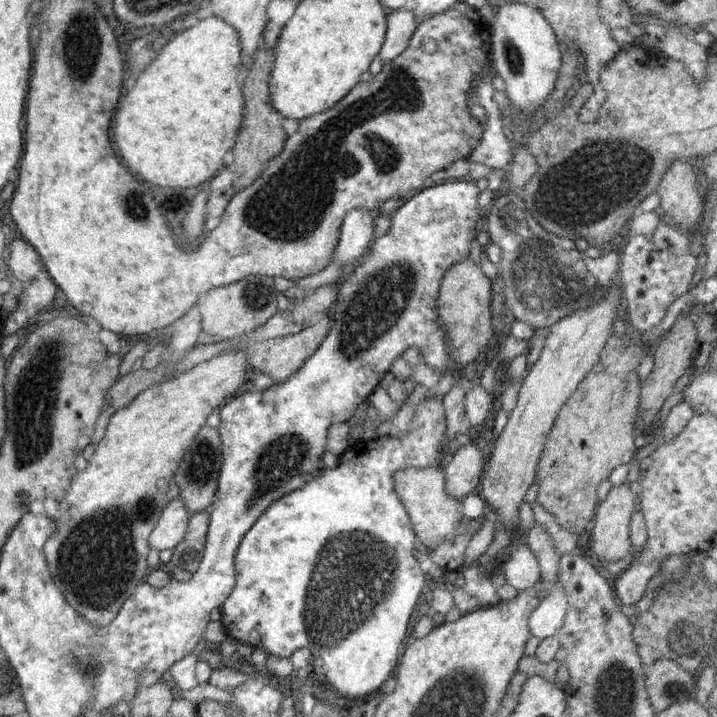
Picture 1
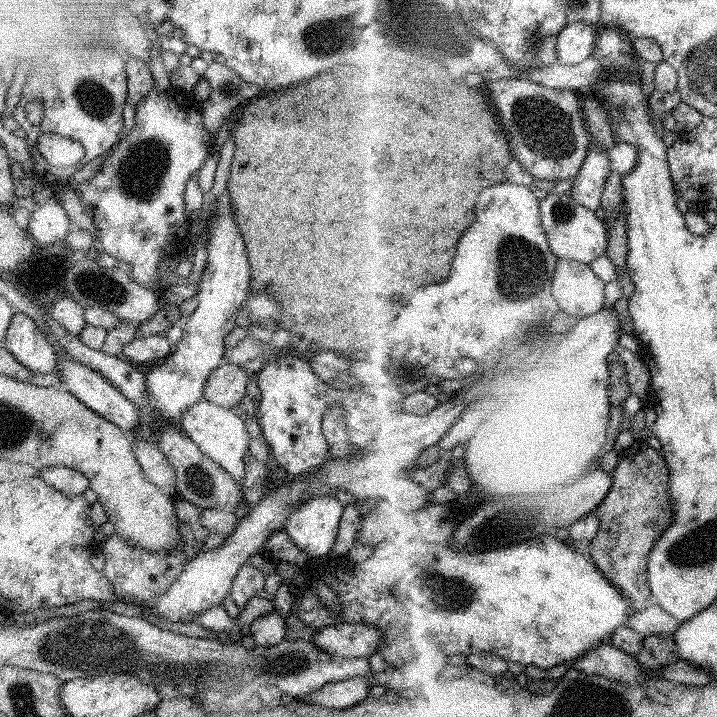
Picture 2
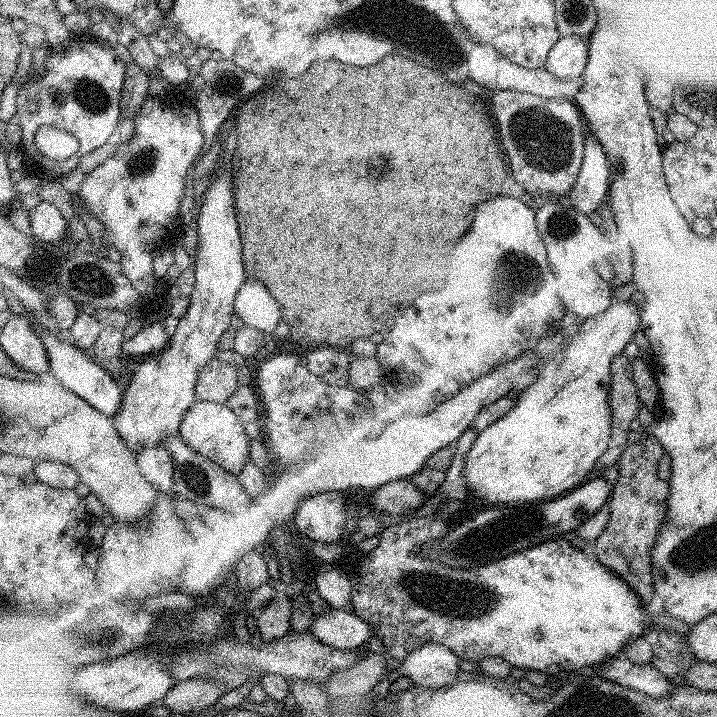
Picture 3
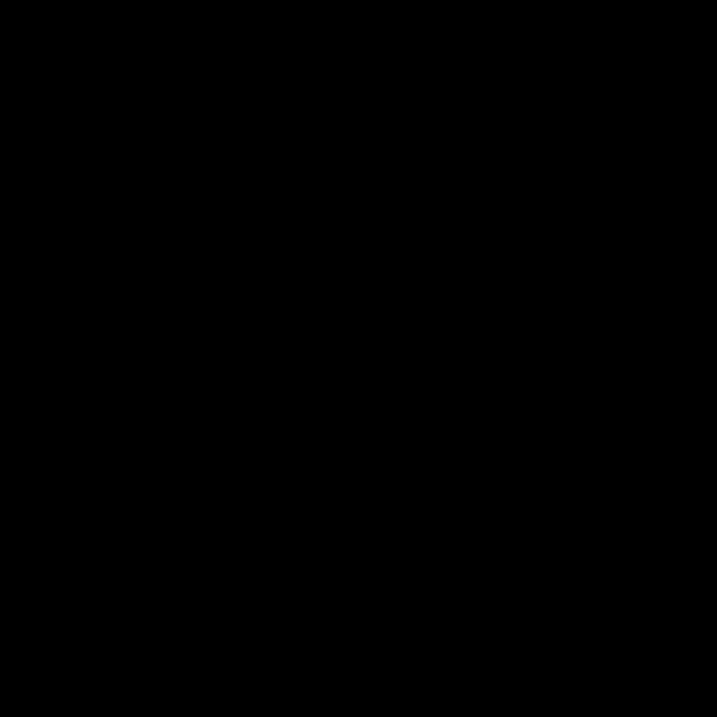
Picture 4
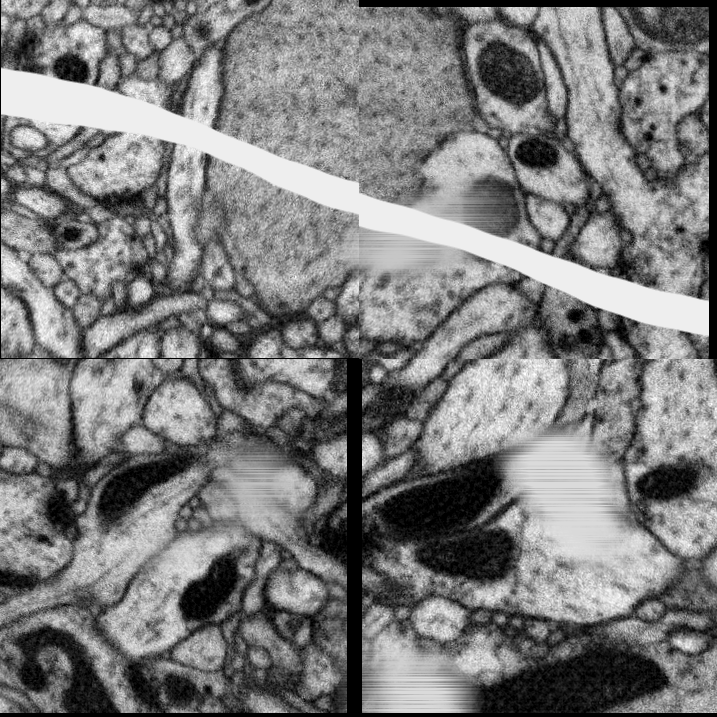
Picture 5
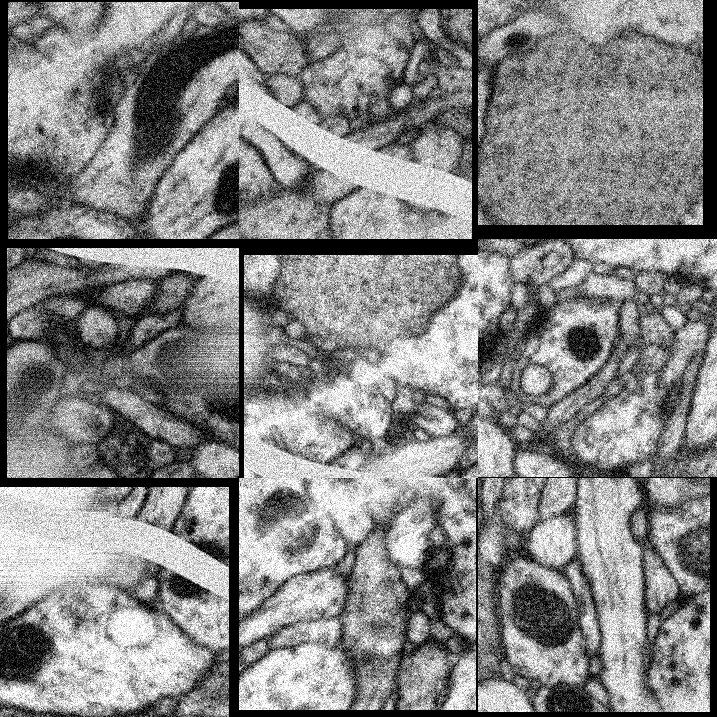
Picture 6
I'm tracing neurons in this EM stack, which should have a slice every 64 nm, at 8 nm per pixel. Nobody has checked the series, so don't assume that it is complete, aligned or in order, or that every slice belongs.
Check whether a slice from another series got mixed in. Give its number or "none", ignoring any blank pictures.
1

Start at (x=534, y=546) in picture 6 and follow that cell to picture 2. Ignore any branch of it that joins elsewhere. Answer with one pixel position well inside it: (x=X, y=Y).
(x=576, y=45)

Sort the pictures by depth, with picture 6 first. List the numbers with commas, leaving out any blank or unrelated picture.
6, 5, 3, 2

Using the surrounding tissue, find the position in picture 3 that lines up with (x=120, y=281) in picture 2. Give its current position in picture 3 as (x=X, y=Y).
(x=114, y=277)

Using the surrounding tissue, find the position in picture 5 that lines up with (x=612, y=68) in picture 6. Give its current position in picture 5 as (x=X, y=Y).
(x=357, y=12)

